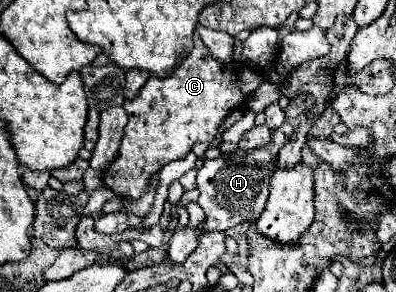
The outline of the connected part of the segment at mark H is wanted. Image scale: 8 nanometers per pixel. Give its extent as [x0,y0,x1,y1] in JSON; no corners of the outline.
[198,123,294,231]

